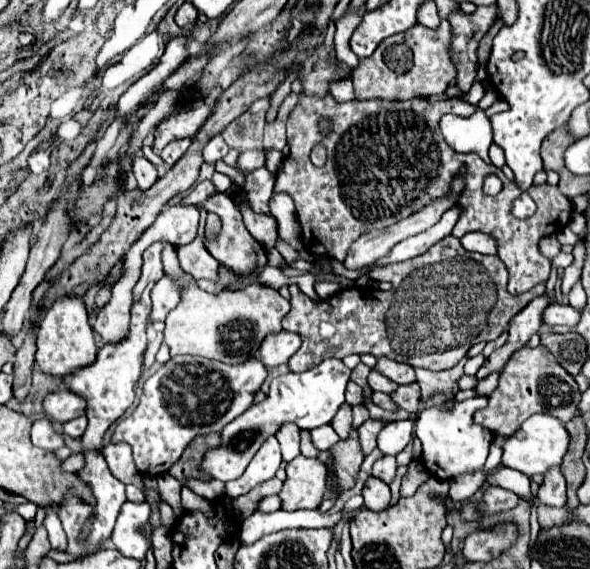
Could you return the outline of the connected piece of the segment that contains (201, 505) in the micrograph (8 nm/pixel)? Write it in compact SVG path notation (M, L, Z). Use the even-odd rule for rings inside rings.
M183 487L181 489L181 499L183 499L183 507L187 509L187 511L195 511L195 509L201 509L205 515L213 515L213 509L211 509L211 505L203 499L203 497L199 497L199 495L195 495L189 487Z

